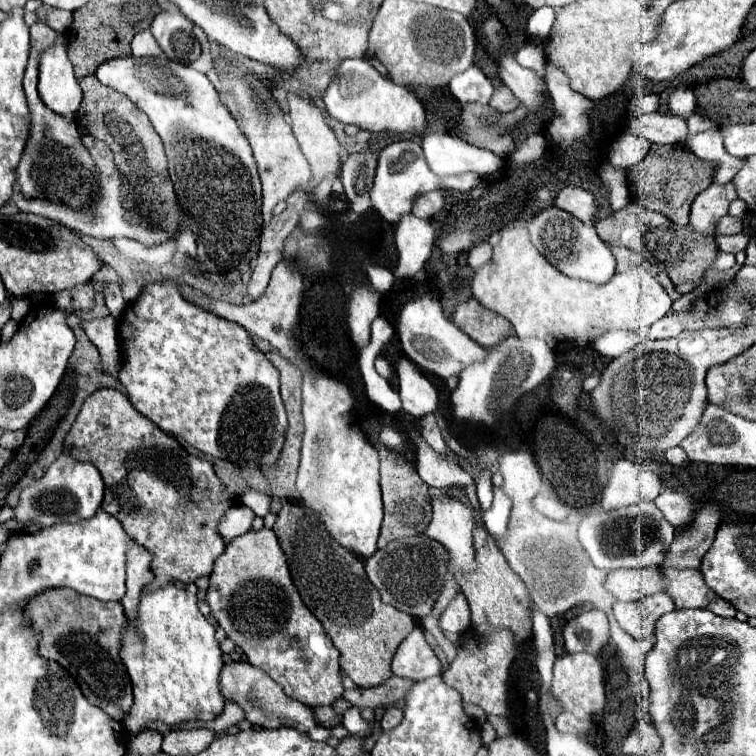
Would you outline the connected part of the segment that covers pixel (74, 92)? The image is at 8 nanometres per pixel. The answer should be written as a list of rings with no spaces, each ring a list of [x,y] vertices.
[[[57,39],[57,43],[41,55],[39,97],[51,111],[67,119],[73,119],[79,109],[83,95],[67,57],[65,39]]]

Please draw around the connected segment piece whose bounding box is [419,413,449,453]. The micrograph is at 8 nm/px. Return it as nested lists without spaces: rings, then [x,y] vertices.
[[[433,413],[423,415],[423,417],[419,419],[419,427],[421,427],[421,435],[423,435],[423,439],[425,439],[437,453],[449,453],[445,441],[441,439],[443,435],[441,435],[441,429],[439,429],[437,419],[435,419]]]

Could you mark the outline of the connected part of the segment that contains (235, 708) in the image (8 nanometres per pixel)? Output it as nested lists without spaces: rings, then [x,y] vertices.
[[[227,701],[225,703],[225,711],[217,717],[217,719],[213,719],[213,721],[202,722],[202,721],[189,721],[187,723],[182,723],[178,726],[179,729],[193,729],[197,727],[207,727],[207,729],[211,729],[213,733],[217,733],[217,735],[223,735],[229,727],[233,727],[233,725],[237,725],[239,721],[243,721],[245,719],[245,713],[243,713],[243,709],[237,705],[237,703],[231,703],[231,701]]]

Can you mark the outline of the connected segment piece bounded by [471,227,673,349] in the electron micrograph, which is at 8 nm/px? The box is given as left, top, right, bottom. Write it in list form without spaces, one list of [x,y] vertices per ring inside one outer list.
[[[505,227],[501,231],[501,241],[495,247],[491,263],[477,269],[477,273],[471,281],[471,293],[481,305],[485,305],[485,307],[493,309],[495,313],[503,315],[505,319],[509,319],[519,337],[541,339],[551,349],[583,347],[615,329],[643,331],[643,329],[651,327],[657,319],[665,317],[673,305],[673,301],[665,293],[663,285],[645,267],[617,271],[605,285],[591,285],[589,281],[565,277],[545,257],[539,255],[539,251],[533,247],[531,239],[529,239],[529,233],[525,227]]]

